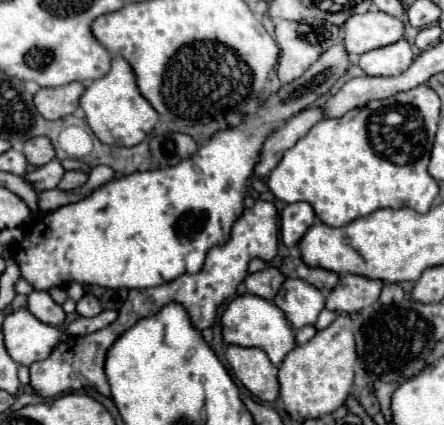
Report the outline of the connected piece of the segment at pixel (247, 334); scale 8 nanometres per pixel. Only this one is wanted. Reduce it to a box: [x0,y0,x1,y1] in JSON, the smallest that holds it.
[221,295,297,365]

